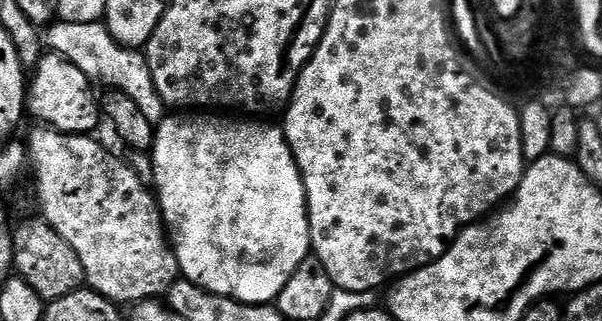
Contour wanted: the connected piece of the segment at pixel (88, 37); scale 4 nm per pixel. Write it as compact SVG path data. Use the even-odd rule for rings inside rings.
M58 20L46 30L45 41L52 52L75 63L93 83L109 85L108 88L133 100L151 125L159 125L167 116L167 106L153 84L152 69L146 54L118 44L104 22L71 23Z

